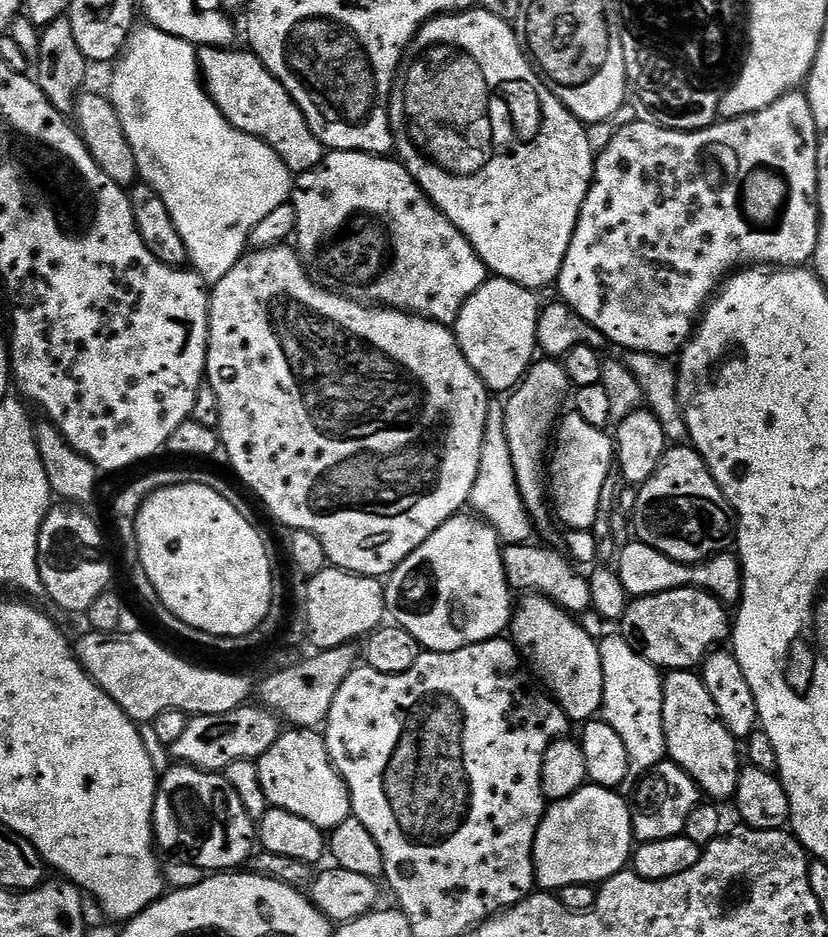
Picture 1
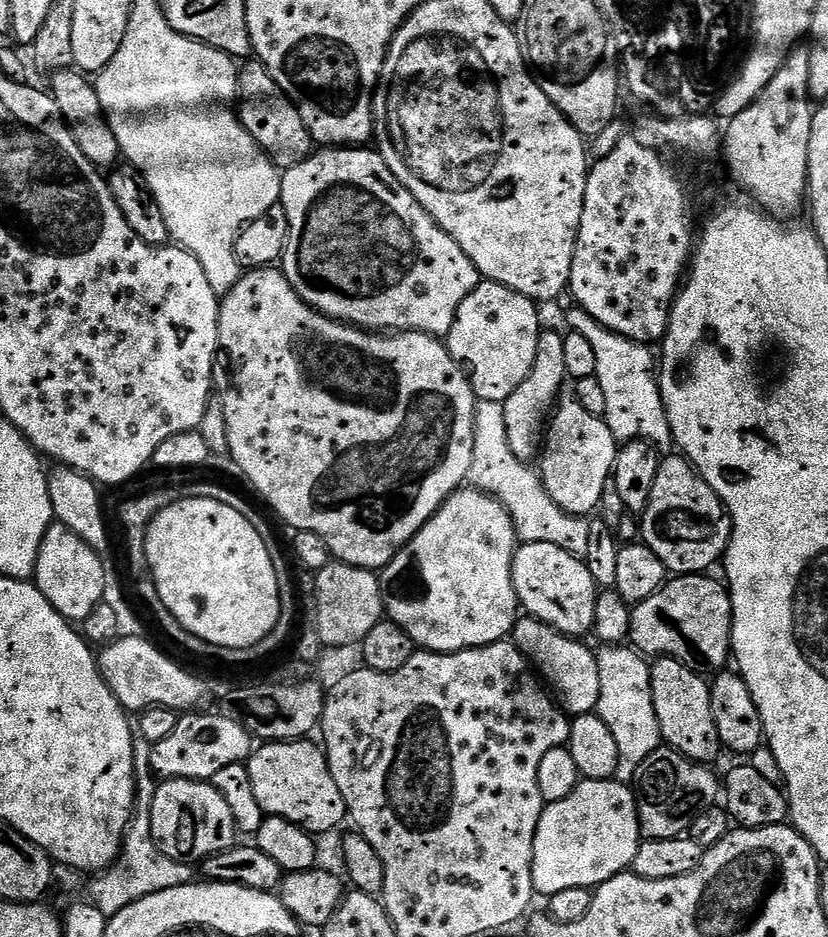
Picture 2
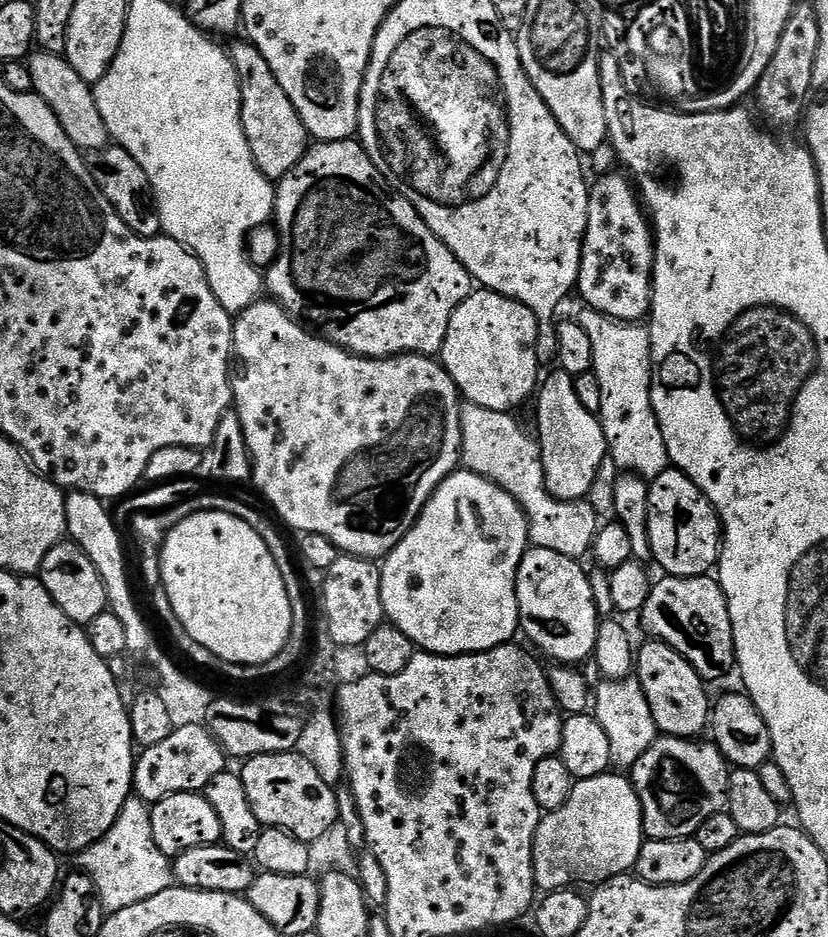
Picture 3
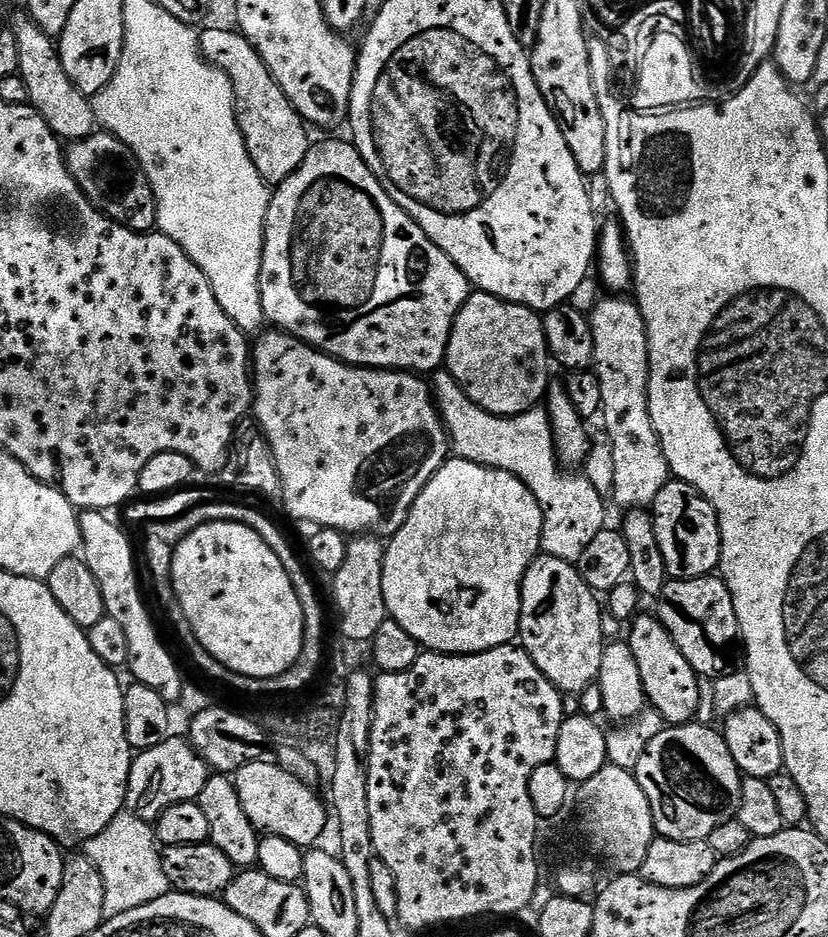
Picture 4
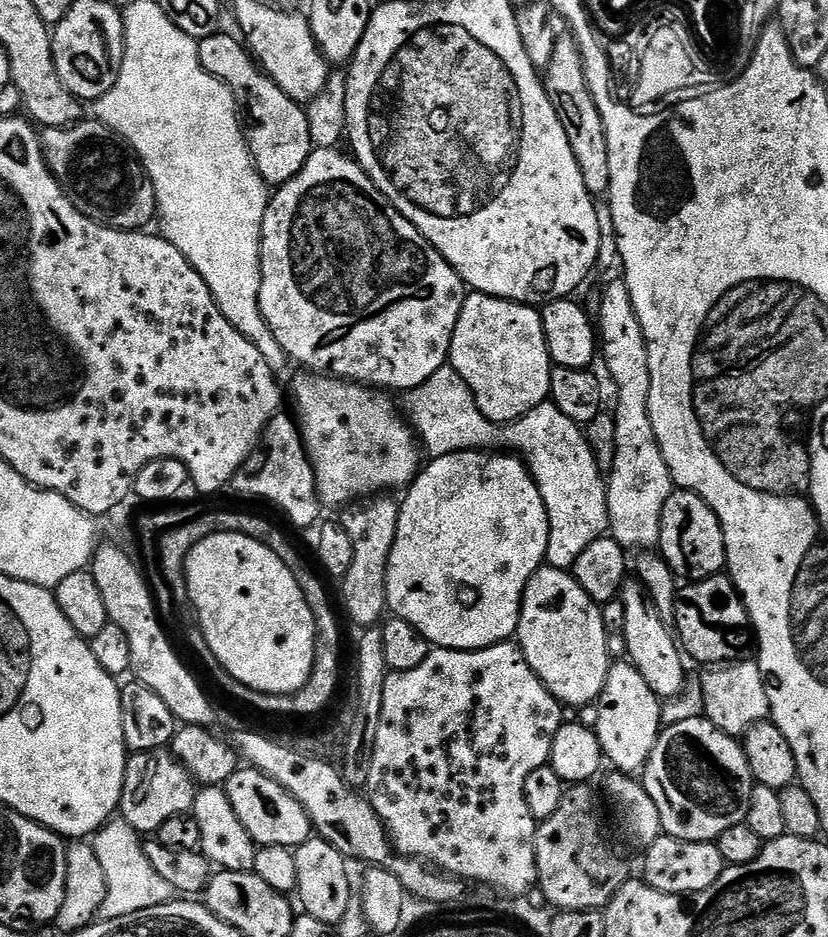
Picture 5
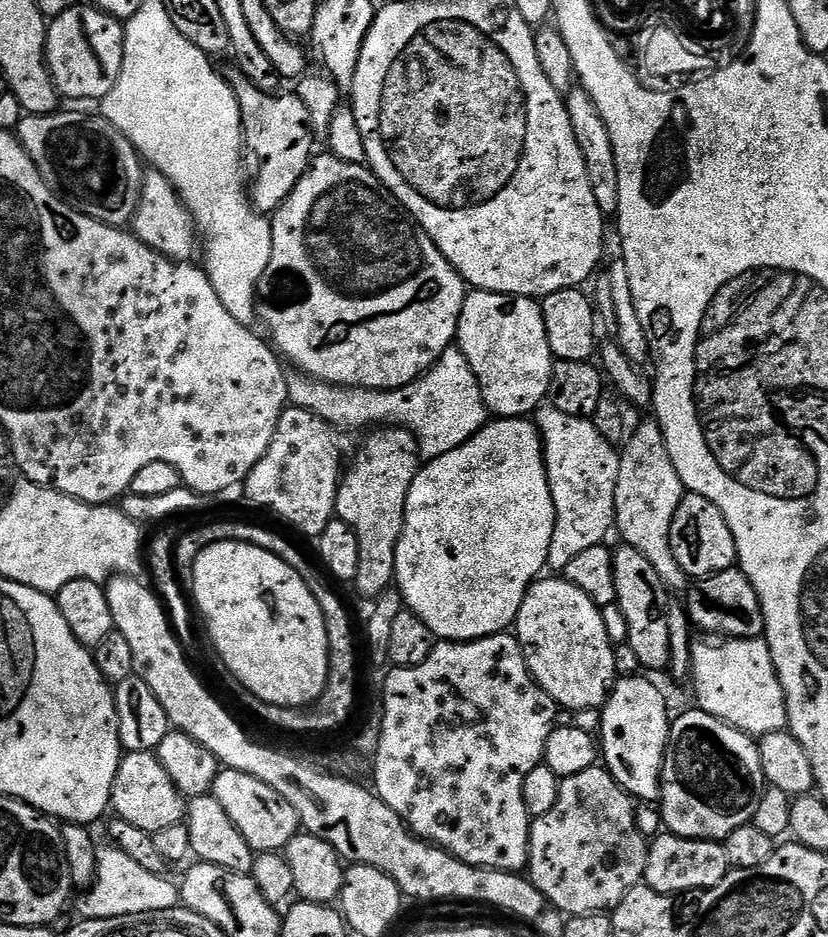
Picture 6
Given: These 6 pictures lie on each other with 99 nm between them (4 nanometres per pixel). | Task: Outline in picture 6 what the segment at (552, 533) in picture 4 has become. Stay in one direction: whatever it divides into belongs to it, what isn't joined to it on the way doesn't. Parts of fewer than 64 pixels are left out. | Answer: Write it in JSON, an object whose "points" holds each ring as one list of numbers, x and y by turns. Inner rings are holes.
{"points":[[456,346,446,349,428,371,401,388,341,388,339,384,315,381,299,370,293,371,288,376,288,404,318,414,337,430,356,432,373,426,405,428,416,439,419,455,425,461,458,450,490,419,478,378,474,378,470,362,466,362],[548,410,542,423,542,439,544,441,544,465,548,471,550,494,554,498,556,525,554,538,550,538,550,554,548,568,560,574,570,561,578,554,590,550,590,546,598,546,607,541,608,531,613,531,616,523,616,487,618,486,618,466,620,453,617,445,606,442,602,434,592,425,591,419,583,416,571,416,555,410]]}

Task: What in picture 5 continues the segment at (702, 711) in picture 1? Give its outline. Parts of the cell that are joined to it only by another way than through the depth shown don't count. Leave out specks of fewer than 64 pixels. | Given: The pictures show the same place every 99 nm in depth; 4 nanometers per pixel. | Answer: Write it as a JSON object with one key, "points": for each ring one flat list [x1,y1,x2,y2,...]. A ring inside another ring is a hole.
{"points":[[639,578,625,579,622,599,626,610,622,633,628,647,627,659,636,667,638,674,646,678,646,686,650,686,650,690,654,690,654,694,659,696,661,701,668,702,684,688,685,657,677,637,669,621,658,614,651,596,648,595,648,587]]}

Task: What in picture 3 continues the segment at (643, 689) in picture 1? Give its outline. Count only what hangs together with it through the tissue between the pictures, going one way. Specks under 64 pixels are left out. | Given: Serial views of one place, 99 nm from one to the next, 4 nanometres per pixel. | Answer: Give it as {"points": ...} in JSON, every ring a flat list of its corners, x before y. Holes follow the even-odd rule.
{"points":[[635,678,601,679,599,683,594,688,594,715,602,730,606,730,606,738,610,738,612,768,631,770,638,758,642,758,642,754,646,754,646,750,650,750,650,746,658,738,654,714,650,714,650,702,646,702,646,694,640,681]]}

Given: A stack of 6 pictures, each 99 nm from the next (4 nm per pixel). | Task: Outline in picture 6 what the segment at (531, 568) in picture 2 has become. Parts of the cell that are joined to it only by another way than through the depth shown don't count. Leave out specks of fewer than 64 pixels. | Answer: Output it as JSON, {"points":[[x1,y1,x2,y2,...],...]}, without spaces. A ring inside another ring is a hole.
{"points":[[552,578,556,580,537,579,528,588,526,598,522,602,522,606,516,615,516,623,514,625,514,635,520,641,520,647,524,650,524,656,528,660,528,668,532,671,532,676,536,683,540,685,540,689,546,694,550,694,550,698,561,709,573,708,576,712,584,712,587,708,603,709,604,704,608,700,608,693,612,690,612,685,616,683,618,675,615,670,615,650,610,642,610,638,606,634,606,622,602,622,602,614,599,606,593,600,586,598,586,594,582,594,582,590,578,590,578,586,574,586,569,580,563,578]]}

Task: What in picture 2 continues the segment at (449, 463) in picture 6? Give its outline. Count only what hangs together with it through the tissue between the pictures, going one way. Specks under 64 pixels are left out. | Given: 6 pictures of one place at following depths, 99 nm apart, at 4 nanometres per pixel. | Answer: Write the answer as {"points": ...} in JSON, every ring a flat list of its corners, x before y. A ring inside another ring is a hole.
{"points":[[461,487,379,573,387,619,402,626,415,644,430,652,463,652,465,648,496,644,511,633,518,619,512,585,512,559,517,547,516,528,508,511,485,492]]}

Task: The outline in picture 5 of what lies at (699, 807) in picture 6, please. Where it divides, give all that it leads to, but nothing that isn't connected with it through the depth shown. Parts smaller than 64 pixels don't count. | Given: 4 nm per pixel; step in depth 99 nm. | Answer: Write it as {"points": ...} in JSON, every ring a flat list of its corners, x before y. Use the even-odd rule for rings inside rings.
{"points":[[700,714,661,731,644,767,642,783,658,806,663,835,690,842,714,842,722,830,745,823,754,787,743,743]]}

